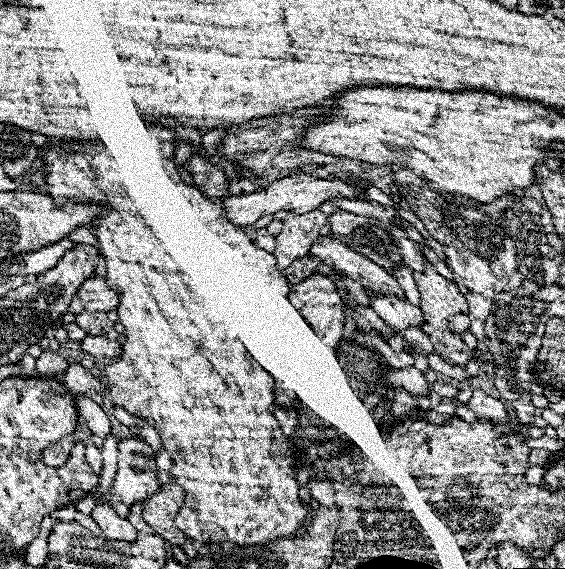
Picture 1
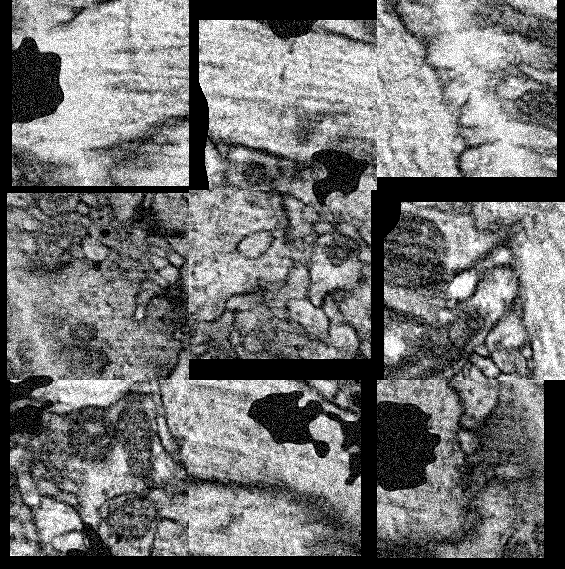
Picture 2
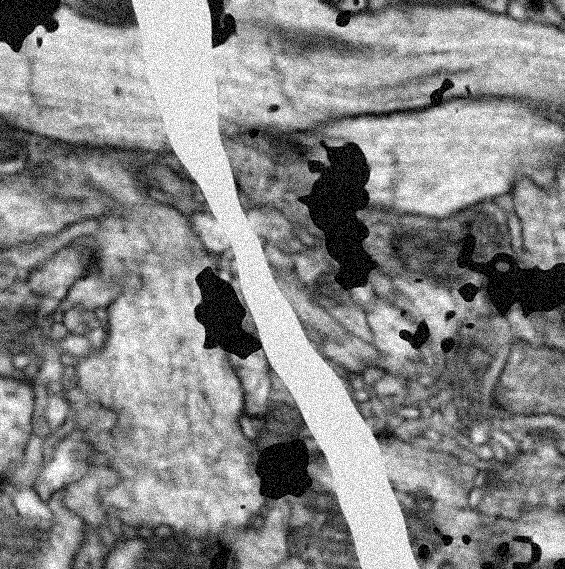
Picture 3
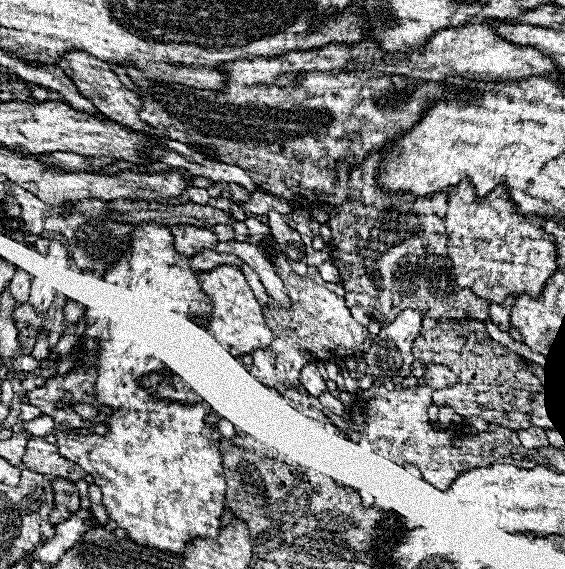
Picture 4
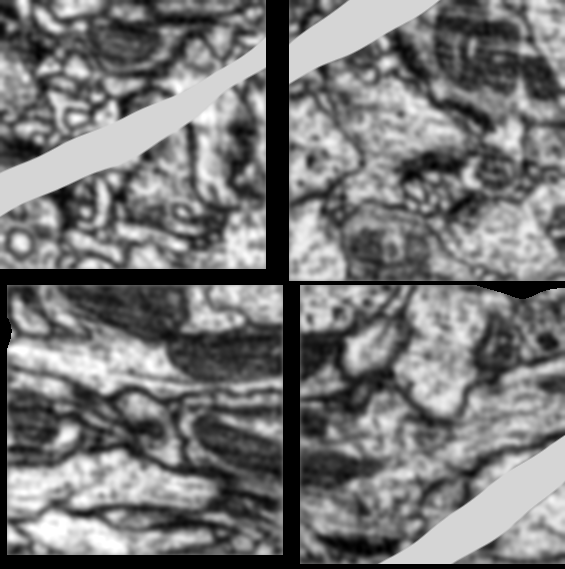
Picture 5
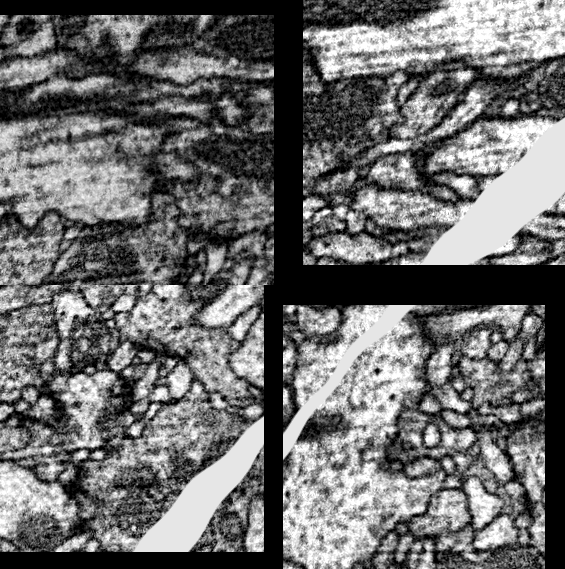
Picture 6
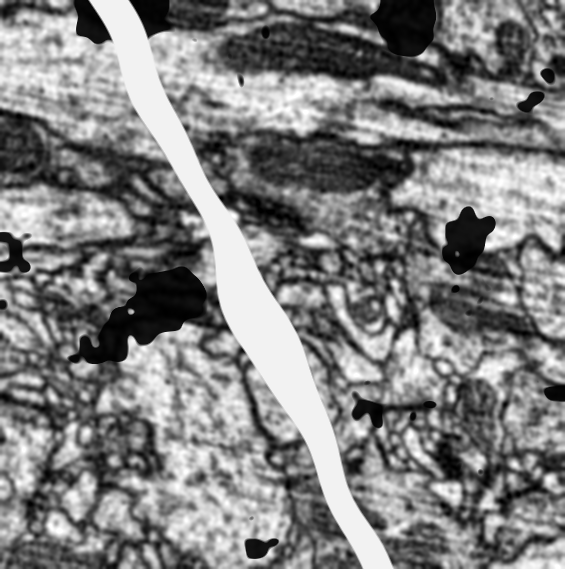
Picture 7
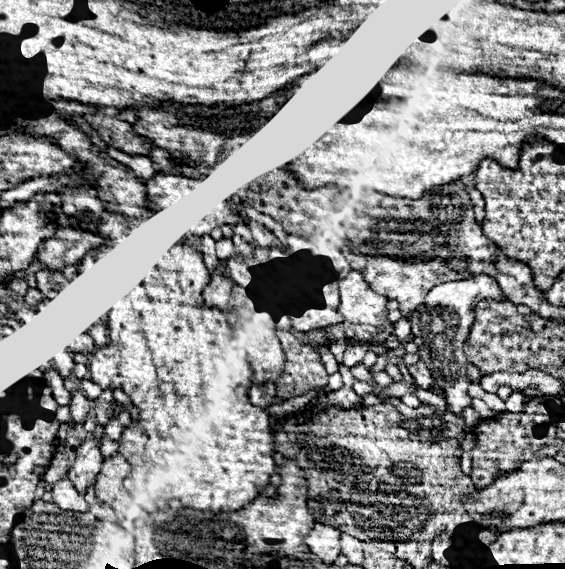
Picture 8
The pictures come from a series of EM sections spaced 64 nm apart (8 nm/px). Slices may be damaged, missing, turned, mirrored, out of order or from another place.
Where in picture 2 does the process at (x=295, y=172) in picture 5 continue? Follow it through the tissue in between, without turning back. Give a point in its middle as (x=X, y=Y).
(x=488, y=166)

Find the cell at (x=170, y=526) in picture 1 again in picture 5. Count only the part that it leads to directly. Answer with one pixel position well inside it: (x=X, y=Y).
(x=148, y=262)

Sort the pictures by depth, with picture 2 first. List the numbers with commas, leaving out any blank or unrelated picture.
2, 1, 3, 8, 7, 6, 4, 5

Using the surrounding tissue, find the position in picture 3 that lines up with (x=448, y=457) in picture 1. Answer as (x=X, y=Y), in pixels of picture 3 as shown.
(x=415, y=468)

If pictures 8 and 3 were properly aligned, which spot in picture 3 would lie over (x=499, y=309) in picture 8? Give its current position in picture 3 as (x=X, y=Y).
(x=530, y=352)

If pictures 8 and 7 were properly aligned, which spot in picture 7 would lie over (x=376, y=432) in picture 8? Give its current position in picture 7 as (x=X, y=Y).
(x=410, y=497)

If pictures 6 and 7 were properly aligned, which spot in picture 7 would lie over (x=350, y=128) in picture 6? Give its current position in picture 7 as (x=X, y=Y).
(x=270, y=180)

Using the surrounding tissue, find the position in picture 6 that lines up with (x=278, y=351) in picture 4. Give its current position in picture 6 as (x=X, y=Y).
(x=218, y=367)

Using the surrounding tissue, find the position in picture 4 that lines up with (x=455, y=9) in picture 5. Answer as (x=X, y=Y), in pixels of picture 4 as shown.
(x=385, y=215)

